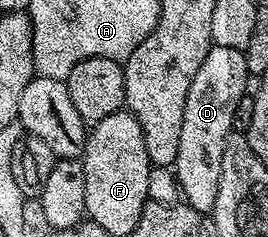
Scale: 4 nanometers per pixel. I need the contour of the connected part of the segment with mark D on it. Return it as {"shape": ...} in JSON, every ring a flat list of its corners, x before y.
{"shape":[[211,44,196,75,192,75,188,99,184,99,180,149,176,151,172,166,172,172,178,176,178,185,186,196,183,197,185,204,204,214,209,214,216,203,216,191,220,187,220,159,224,157,224,143,226,136,232,132,232,115,241,97,239,50]]}

